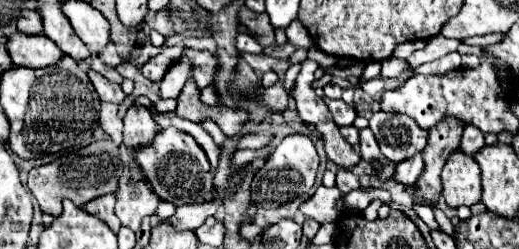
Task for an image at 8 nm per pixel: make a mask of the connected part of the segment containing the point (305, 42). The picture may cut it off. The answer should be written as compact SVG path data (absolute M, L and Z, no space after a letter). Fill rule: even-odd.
M293 19L293 23L287 27L287 37L295 47L307 47L311 49L315 45L313 37L309 35L309 31L305 29L305 25L299 19Z

